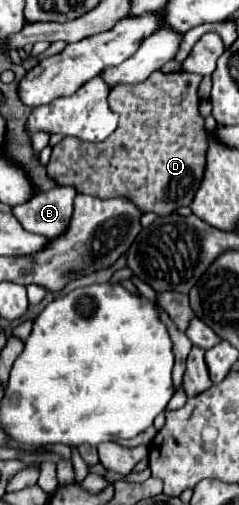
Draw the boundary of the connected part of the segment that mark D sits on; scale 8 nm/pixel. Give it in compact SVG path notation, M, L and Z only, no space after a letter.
M176 71L176 73L152 73L140 85L114 85L110 89L110 105L120 115L118 129L102 143L88 143L76 137L64 137L50 155L48 175L58 185L74 185L78 193L94 195L100 199L128 197L144 213L168 215L182 205L190 205L194 193L204 179L206 169L206 131L204 119L198 113L198 85L200 75Z

